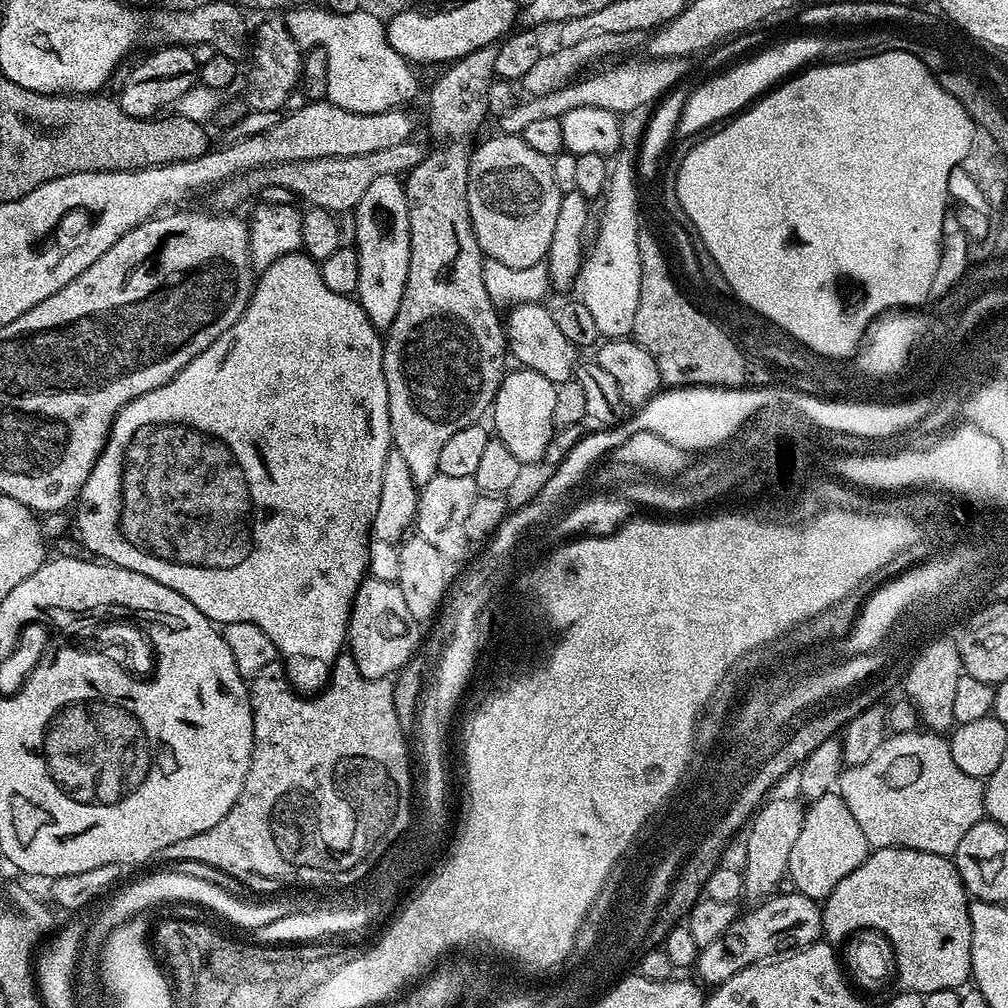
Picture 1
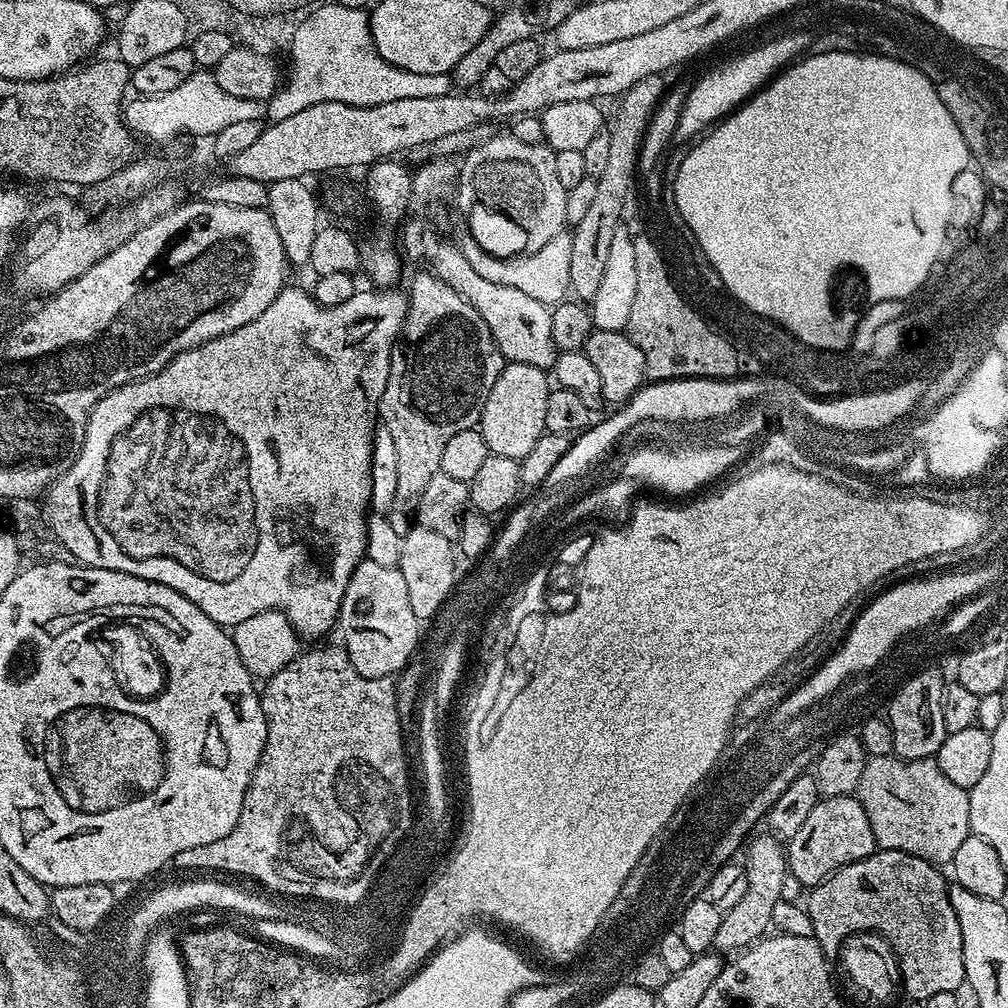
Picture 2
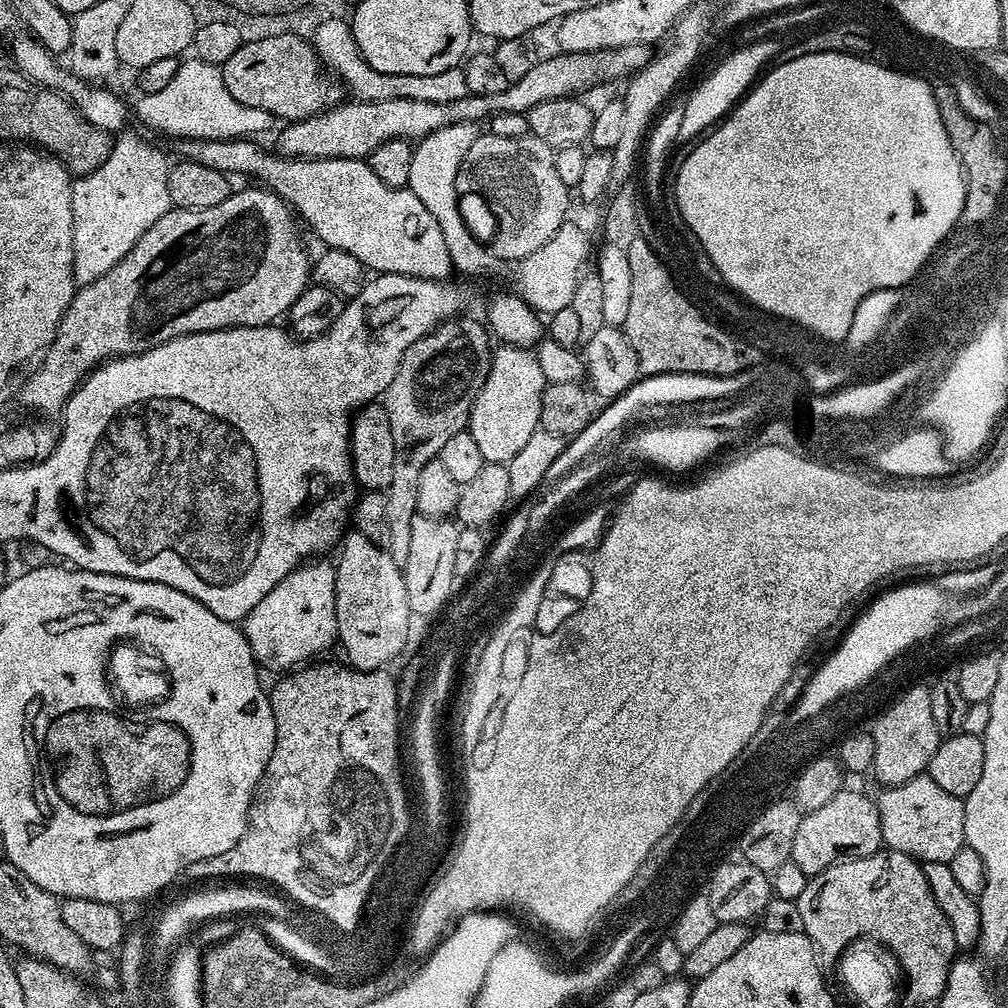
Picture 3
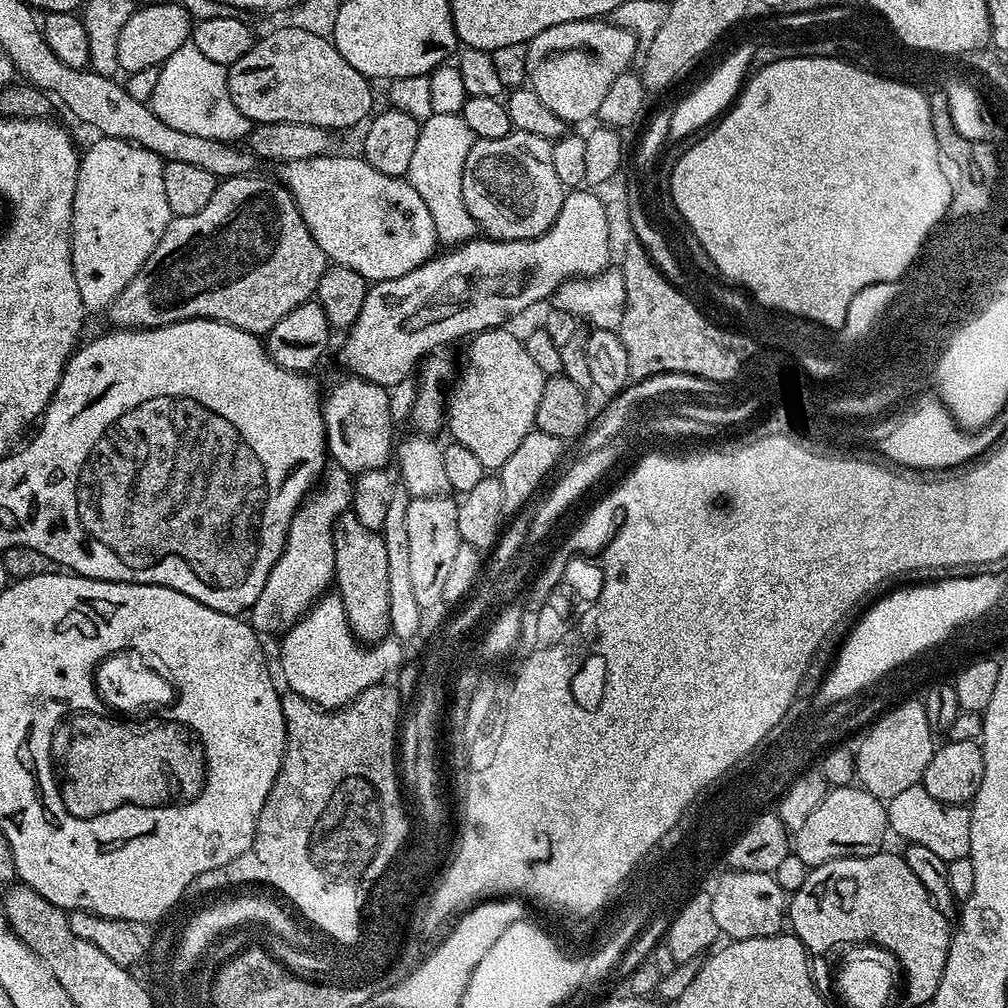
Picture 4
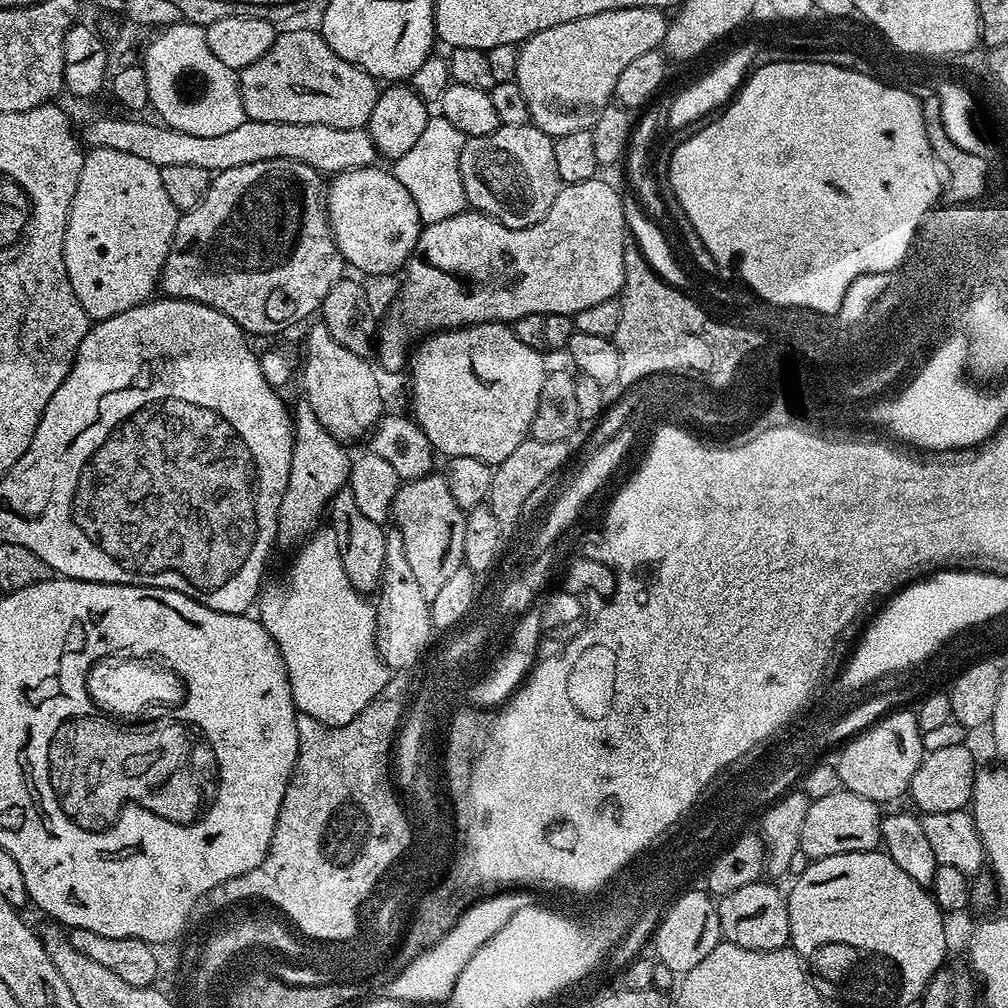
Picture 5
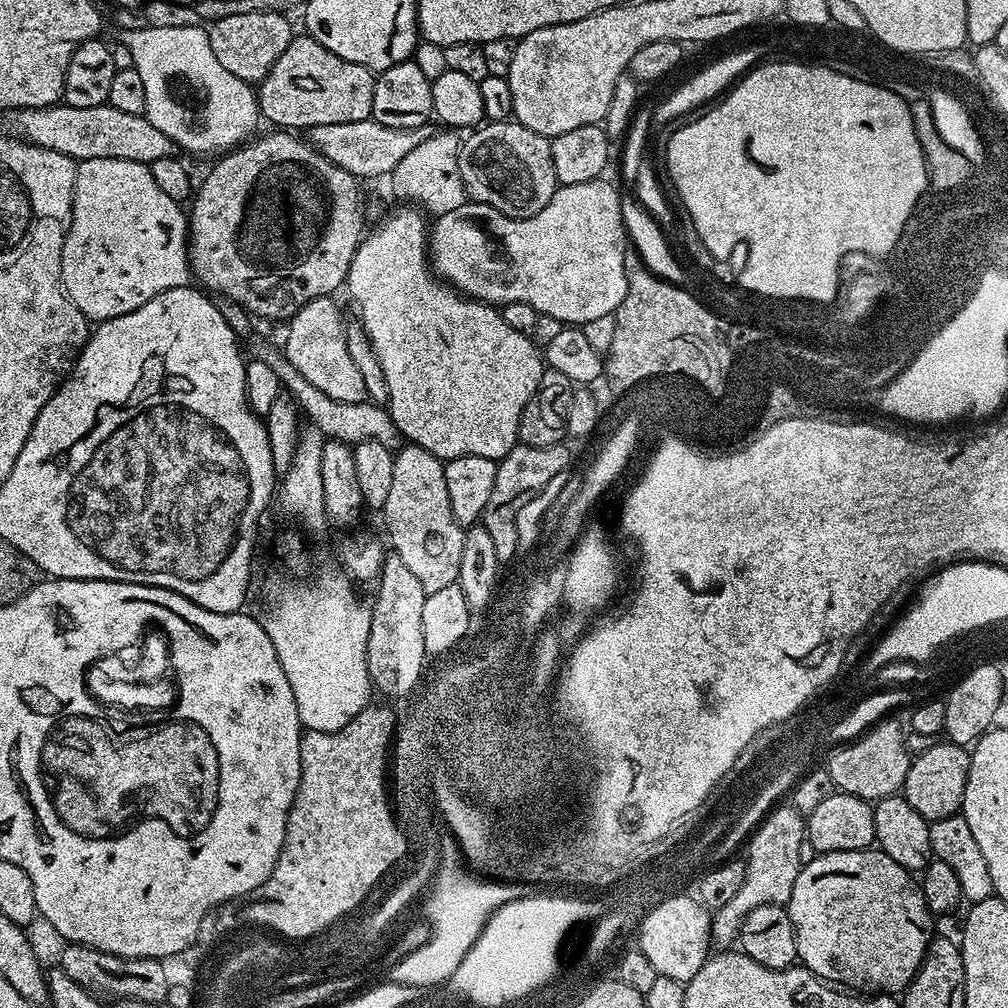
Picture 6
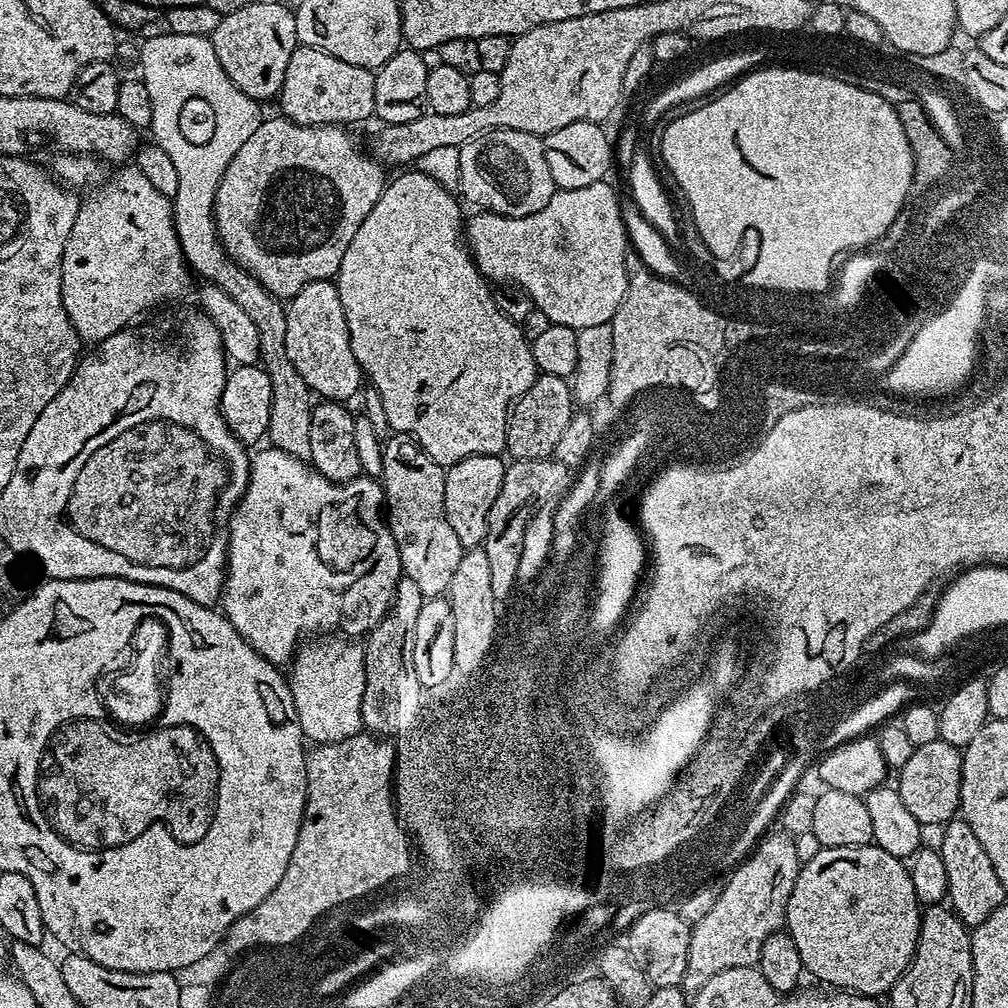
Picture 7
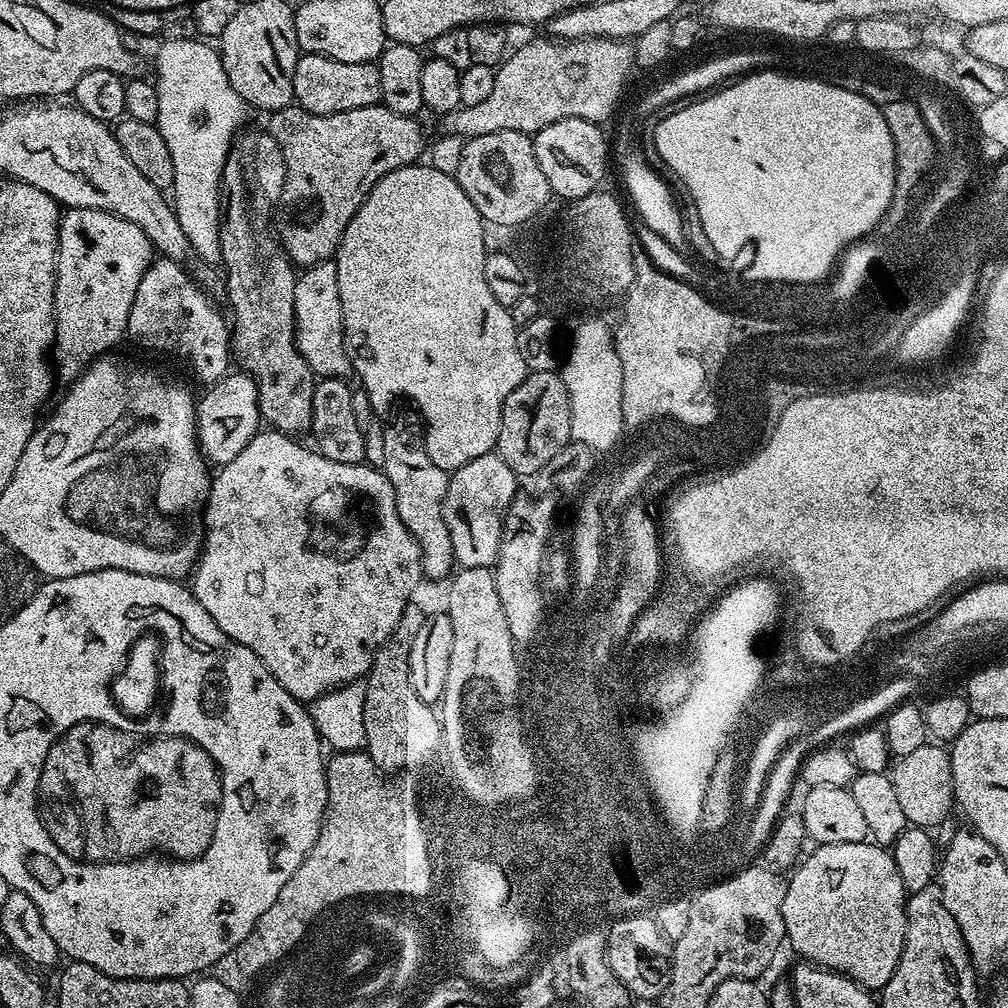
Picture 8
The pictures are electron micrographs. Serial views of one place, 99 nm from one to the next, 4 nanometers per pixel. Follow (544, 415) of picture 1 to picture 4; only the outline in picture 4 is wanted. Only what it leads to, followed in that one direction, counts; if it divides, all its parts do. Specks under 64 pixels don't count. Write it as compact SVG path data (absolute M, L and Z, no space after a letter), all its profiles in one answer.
M491 328L467 341L468 369L459 373L446 400L446 428L452 431L451 439L473 452L485 470L499 470L522 438L533 431L546 379L526 354L523 339L508 330Z

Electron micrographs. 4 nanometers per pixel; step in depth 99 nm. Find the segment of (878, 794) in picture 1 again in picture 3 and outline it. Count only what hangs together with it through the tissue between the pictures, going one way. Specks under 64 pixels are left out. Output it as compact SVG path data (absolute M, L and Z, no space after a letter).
M921 774L905 784L894 784L883 789L881 796L875 797L876 809L882 822L882 838L884 844L891 851L901 852L906 856L912 856L916 860L929 864L930 862L942 862L947 864L958 854L958 850L965 847L964 842L964 802L954 794L946 794L938 782L934 782L931 776Z

